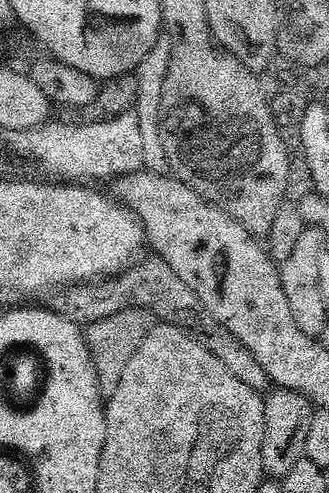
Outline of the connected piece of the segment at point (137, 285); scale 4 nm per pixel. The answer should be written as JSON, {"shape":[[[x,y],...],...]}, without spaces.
{"shape":[[[143,259],[112,280],[79,284],[65,289],[58,298],[57,311],[79,326],[89,326],[104,318],[112,318],[112,314],[120,314],[124,310],[142,308],[150,313],[155,321],[171,328],[178,328],[181,332],[187,332],[193,336],[199,344],[205,346],[215,356],[220,366],[224,366],[224,370],[228,370],[228,374],[232,374],[232,378],[240,378],[244,386],[248,386],[259,394],[265,393],[271,387],[264,366],[256,362],[252,350],[248,350],[244,342],[236,339],[225,326],[214,319],[212,313],[200,302],[198,295],[184,282],[184,278],[177,276],[172,266],[168,266],[163,260]]]}

